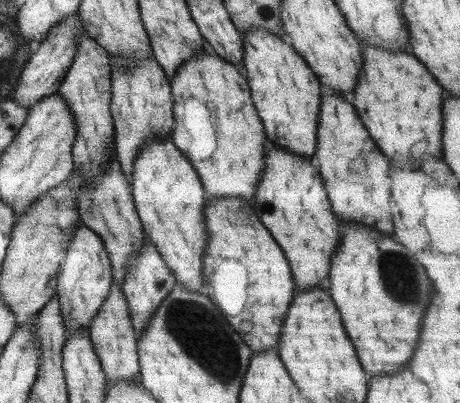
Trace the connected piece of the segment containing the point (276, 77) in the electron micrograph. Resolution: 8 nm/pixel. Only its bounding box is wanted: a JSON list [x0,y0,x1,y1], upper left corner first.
[240,28,323,158]

